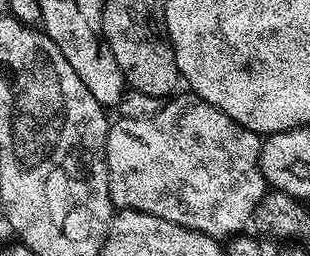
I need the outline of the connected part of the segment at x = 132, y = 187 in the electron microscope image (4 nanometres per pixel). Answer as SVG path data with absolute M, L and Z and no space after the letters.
M186 91L181 95L174 95L163 104L162 109L152 119L118 119L110 126L110 134L106 140L106 166L108 167L108 191L110 192L110 201L114 204L115 210L135 209L148 215L156 215L160 219L168 219L168 223L176 223L185 229L200 231L209 237L219 239L230 239L235 235L241 234L245 225L251 224L256 207L260 199L266 192L266 176L262 173L260 167L260 155L262 154L263 138L254 133L251 129L246 129L240 123L236 123L224 111L212 107L204 99L194 96L193 93Z

